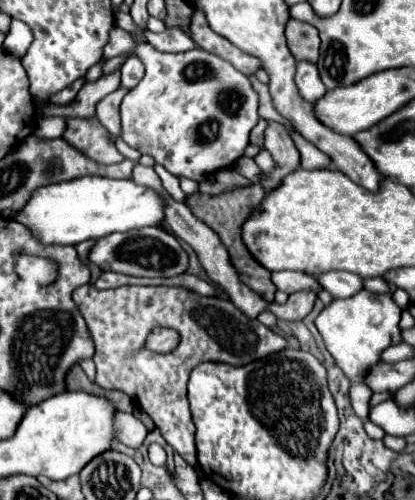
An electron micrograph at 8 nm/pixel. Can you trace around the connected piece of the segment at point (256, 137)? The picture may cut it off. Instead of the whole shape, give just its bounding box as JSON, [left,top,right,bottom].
[250,119,266,149]

